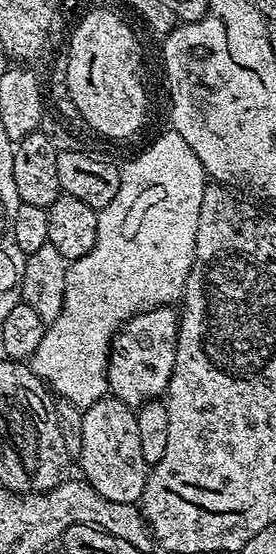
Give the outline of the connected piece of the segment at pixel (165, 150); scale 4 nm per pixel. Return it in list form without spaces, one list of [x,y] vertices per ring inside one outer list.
[[[171,129],[165,131],[165,135],[158,136],[141,155],[134,156],[128,164],[123,164],[120,167],[118,193],[114,193],[114,199],[110,201],[110,205],[99,208],[96,216],[98,233],[96,234],[94,247],[90,249],[90,253],[86,253],[81,259],[71,260],[70,266],[65,273],[64,304],[61,307],[61,313],[56,320],[47,324],[44,336],[42,337],[42,345],[38,345],[36,354],[30,360],[30,366],[39,379],[43,379],[45,384],[57,396],[60,394],[59,398],[61,400],[70,402],[81,409],[89,407],[109,394],[108,352],[112,350],[112,339],[115,337],[116,332],[119,331],[120,324],[125,323],[127,319],[132,318],[133,315],[145,309],[169,304],[175,295],[177,298],[183,292],[186,277],[194,265],[194,249],[196,248],[196,238],[198,237],[198,213],[202,209],[202,193],[206,186],[204,166],[202,165],[202,161],[198,161],[194,149],[190,149],[190,145],[186,145],[186,141],[182,141],[180,135],[177,135]]]

